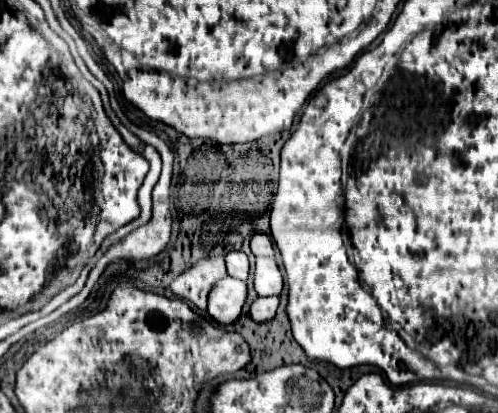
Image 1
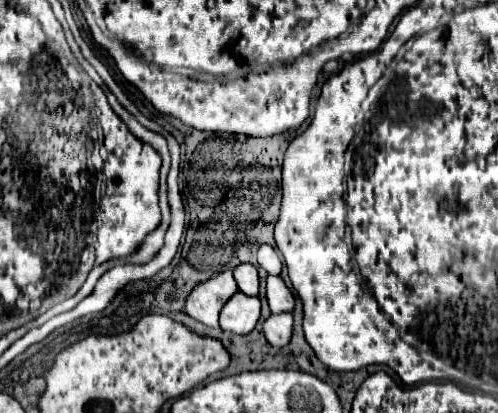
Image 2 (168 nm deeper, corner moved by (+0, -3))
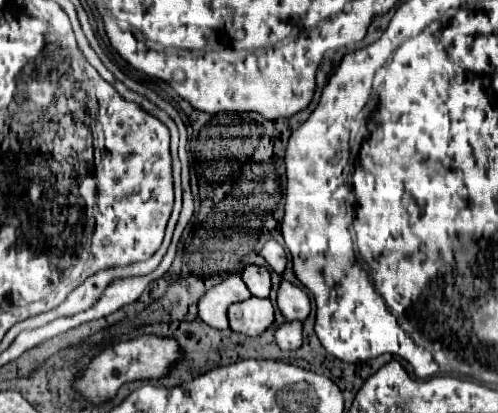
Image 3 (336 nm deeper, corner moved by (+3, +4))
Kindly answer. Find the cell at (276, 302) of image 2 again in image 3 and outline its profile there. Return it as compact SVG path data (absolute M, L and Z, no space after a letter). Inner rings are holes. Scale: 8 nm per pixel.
M282 281L278 291L278 307L286 321L304 321L310 315L310 297L290 281Z

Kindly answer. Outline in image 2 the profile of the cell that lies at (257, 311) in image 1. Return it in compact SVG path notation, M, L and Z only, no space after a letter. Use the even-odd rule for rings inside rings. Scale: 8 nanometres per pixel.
M287 312L271 314L263 322L263 334L265 334L265 338L273 346L277 346L277 348L281 348L281 346L285 346L289 342L291 332L293 332L293 316L287 314Z

